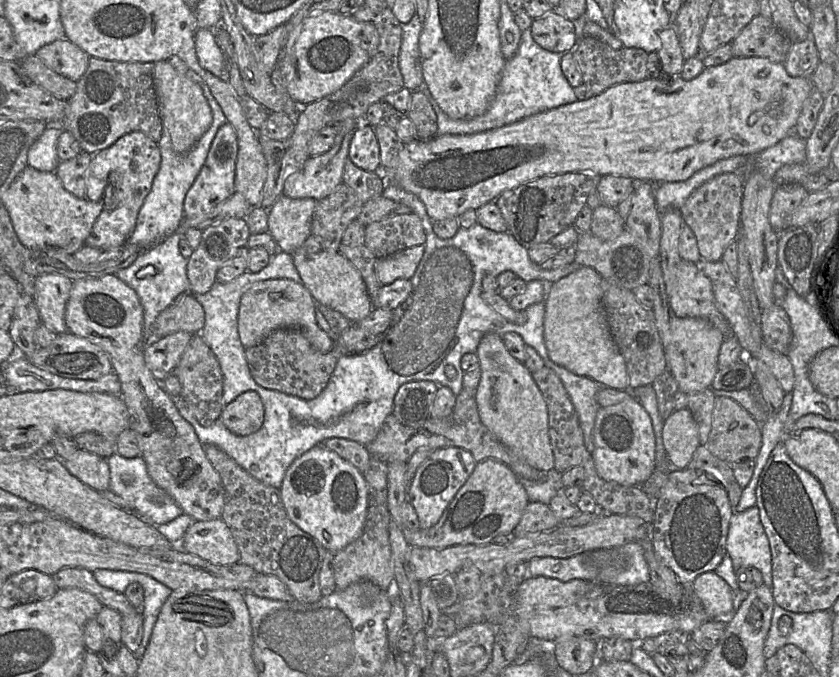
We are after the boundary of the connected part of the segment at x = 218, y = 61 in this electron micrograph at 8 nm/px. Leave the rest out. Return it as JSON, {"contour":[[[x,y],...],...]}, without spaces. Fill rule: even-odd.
{"contour":[[[200,28],[195,33],[195,49],[199,64],[220,77],[226,67],[226,57],[210,28]]]}

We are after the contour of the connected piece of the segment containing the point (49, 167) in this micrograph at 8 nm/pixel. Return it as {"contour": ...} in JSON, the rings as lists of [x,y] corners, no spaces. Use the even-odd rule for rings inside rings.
{"contour":[[[48,124],[48,128],[29,148],[28,166],[42,172],[55,172],[59,164],[56,145],[62,130],[61,124]]]}

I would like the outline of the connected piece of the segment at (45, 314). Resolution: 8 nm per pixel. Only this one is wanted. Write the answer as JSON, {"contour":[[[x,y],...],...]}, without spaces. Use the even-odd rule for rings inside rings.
{"contour":[[[41,274],[35,277],[34,302],[40,323],[55,334],[67,331],[65,310],[73,281],[59,274]]]}

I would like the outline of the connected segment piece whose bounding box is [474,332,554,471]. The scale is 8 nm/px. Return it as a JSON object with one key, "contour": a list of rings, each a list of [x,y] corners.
{"contour":[[[496,333],[485,334],[475,353],[479,358],[481,379],[474,397],[481,422],[530,466],[542,471],[554,469],[547,405],[532,373],[509,353],[502,337]]]}

